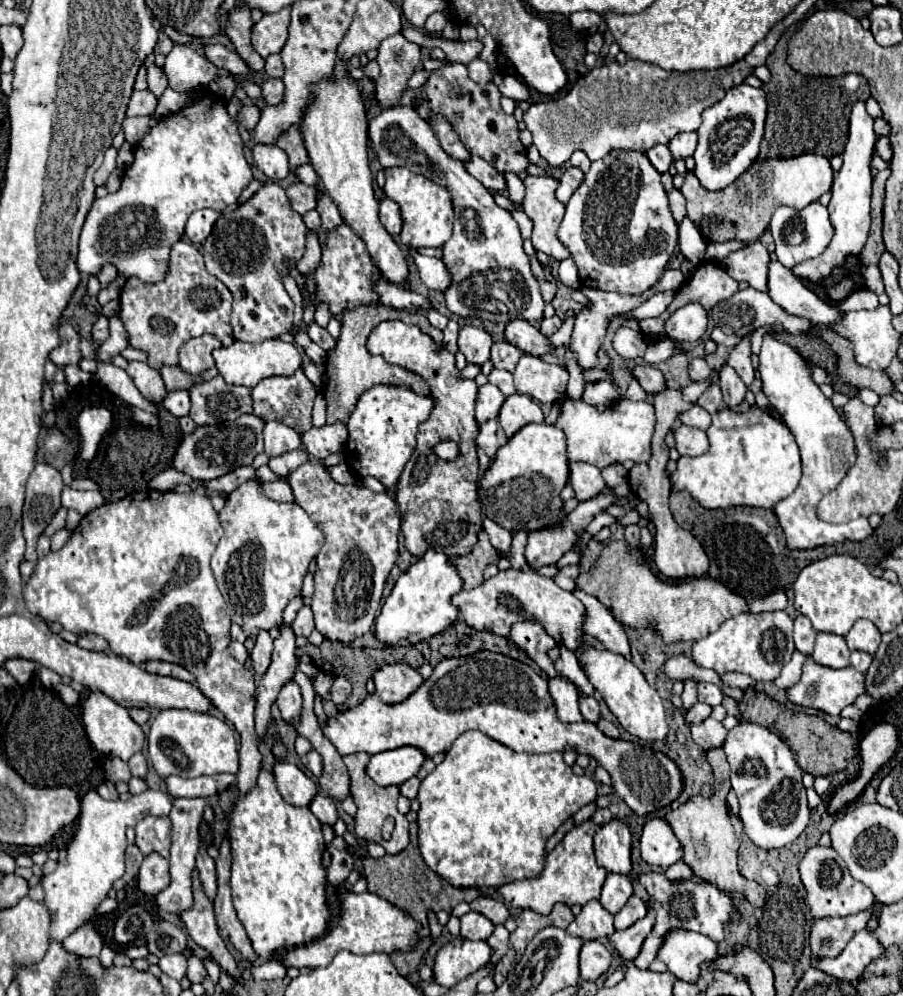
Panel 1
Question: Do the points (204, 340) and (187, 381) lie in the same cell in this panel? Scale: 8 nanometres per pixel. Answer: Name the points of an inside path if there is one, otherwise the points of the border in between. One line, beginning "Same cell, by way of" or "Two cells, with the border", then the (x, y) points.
Two cells, with the border (178, 364), (178, 368), (194, 376), (200, 375), (215, 366)

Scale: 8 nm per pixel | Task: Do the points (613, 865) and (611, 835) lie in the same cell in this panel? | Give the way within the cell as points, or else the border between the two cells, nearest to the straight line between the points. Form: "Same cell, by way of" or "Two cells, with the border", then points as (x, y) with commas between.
Same cell, by way of (610, 855)

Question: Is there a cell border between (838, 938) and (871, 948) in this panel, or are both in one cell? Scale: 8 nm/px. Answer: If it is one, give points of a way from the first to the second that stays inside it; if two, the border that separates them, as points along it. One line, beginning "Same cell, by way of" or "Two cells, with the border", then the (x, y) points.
Two cells, with the border (812, 960), (838, 957), (857, 933), (868, 928)

